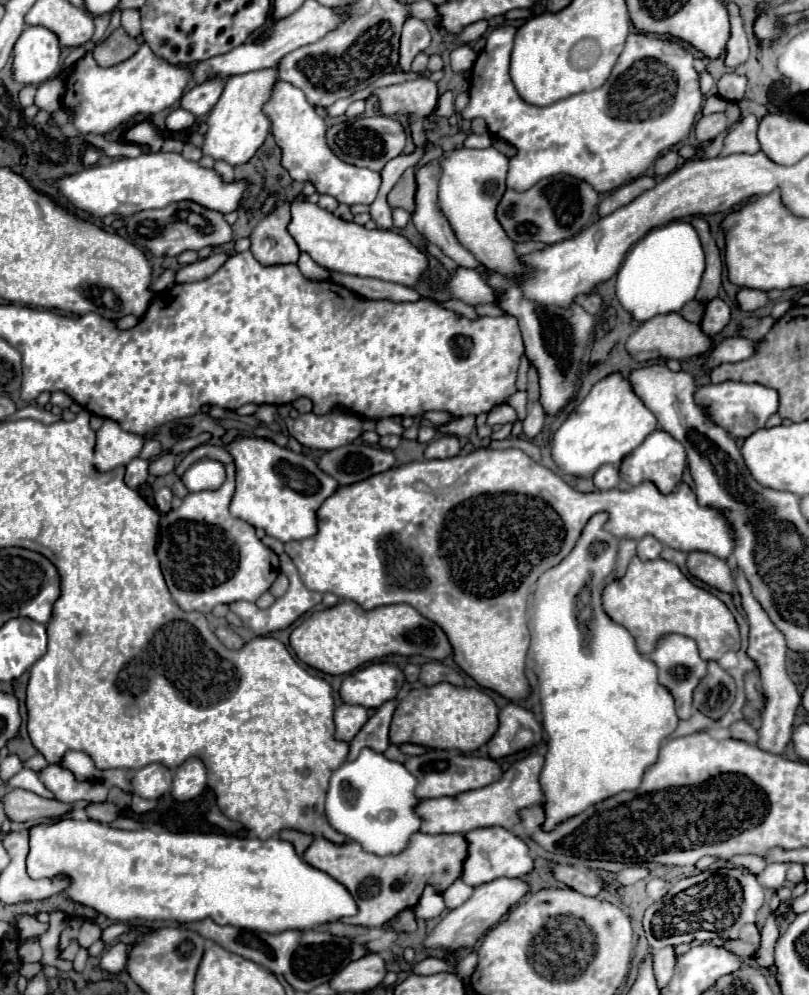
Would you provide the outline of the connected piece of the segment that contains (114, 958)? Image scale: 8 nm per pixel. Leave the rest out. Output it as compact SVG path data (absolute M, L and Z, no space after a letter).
M116 943L112 947L108 947L104 953L102 953L102 961L100 961L100 967L104 971L110 971L110 973L118 973L122 971L122 967L126 965L126 947L122 943Z

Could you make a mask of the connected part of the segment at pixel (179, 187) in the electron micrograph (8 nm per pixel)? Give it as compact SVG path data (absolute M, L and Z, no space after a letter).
M144 153L136 159L116 159L104 167L90 167L78 175L70 175L58 181L62 195L70 207L82 209L94 217L106 217L110 213L134 215L144 209L168 207L178 201L194 201L206 209L232 213L242 209L242 201L248 191L248 181L224 181L216 169L206 169L196 161L188 161L178 153Z

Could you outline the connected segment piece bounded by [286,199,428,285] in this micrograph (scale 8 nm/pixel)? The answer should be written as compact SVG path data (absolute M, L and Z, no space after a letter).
M290 199L290 223L286 229L300 251L306 251L318 265L330 271L342 271L346 275L358 277L376 277L400 285L416 285L426 271L426 253L416 249L406 237L382 229L368 231L354 221L334 217L334 213L310 201Z

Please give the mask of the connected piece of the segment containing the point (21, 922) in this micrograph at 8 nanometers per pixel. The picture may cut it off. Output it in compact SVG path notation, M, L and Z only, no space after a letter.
M20 915L16 929L18 929L18 933L20 933L22 939L28 939L28 937L34 937L36 933L44 933L48 929L48 925L46 923L38 923L34 917Z

